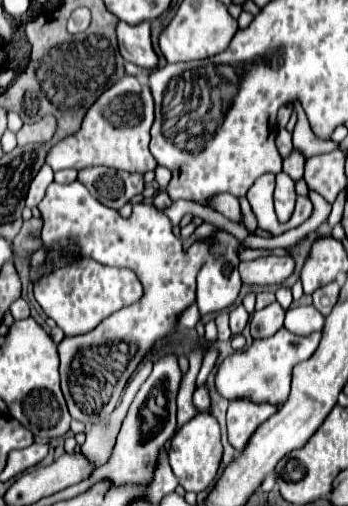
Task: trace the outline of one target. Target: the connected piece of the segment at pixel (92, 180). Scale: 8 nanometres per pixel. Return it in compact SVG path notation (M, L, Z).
M106 166L80 170L78 182L82 182L96 200L114 210L120 210L132 196L142 194L144 190L142 174L130 174Z

